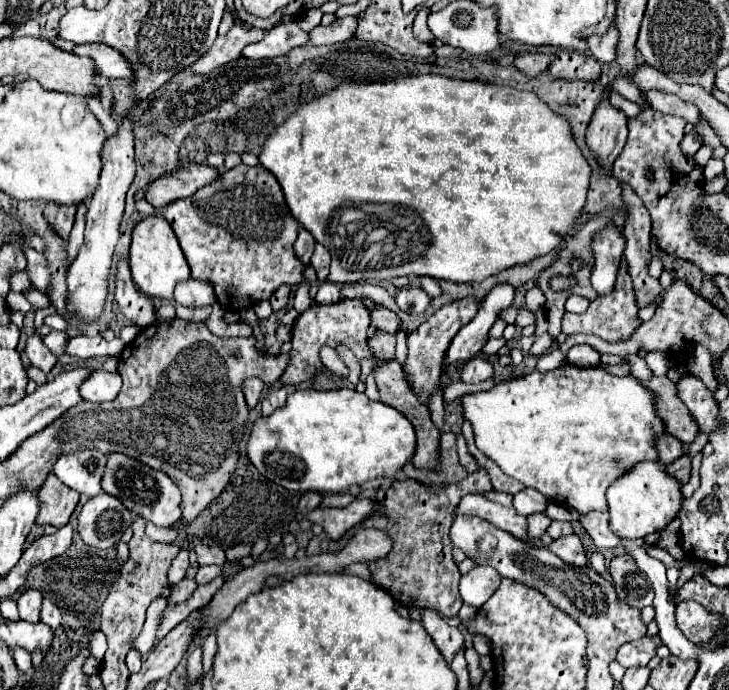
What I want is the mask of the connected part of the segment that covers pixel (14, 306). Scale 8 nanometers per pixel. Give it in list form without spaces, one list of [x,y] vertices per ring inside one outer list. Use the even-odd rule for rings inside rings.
[[[9,292],[7,294],[7,306],[11,308],[11,310],[21,310],[21,312],[29,312],[31,310],[31,304],[25,300],[25,296],[23,294],[19,294],[19,292]]]

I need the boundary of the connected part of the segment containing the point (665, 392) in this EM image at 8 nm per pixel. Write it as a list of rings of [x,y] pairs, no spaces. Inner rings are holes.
[[[655,376],[643,384],[657,394],[657,410],[667,426],[667,432],[685,444],[695,442],[695,438],[699,436],[699,426],[691,416],[689,408],[681,402],[677,394],[677,384],[671,382],[667,376],[663,378]]]

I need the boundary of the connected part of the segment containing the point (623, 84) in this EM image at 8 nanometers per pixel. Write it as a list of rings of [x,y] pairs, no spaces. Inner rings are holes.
[[[617,76],[617,80],[613,82],[613,90],[619,92],[623,98],[627,98],[627,100],[631,100],[631,102],[637,102],[637,104],[641,106],[641,110],[647,108],[641,90],[637,90],[637,86],[633,86],[633,84],[631,84],[629,80],[625,80],[623,76]]]

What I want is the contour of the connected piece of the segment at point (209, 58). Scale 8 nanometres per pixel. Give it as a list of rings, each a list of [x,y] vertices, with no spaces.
[[[233,24],[233,28],[225,36],[219,36],[215,46],[211,46],[209,52],[205,52],[191,66],[191,70],[193,70],[195,76],[205,76],[205,74],[209,74],[211,70],[215,70],[219,66],[241,58],[243,48],[251,42],[261,40],[261,38],[263,38],[263,30],[245,30],[239,24]]]

